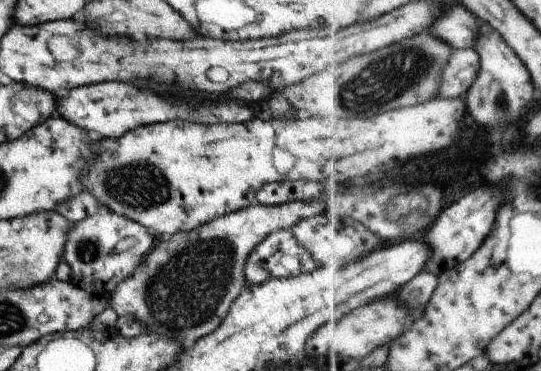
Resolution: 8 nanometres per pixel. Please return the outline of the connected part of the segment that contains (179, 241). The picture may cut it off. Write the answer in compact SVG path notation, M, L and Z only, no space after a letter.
M318 197L310 201L288 201L276 206L255 203L238 211L217 216L216 219L202 223L191 231L157 238L153 247L136 265L132 275L128 275L108 293L107 307L115 312L116 317L134 317L142 321L140 325L144 325L144 329L148 327L152 333L158 333L164 337L176 337L182 341L184 347L190 347L196 339L212 333L220 325L220 321L228 313L230 303L240 295L240 289L247 285L244 280L244 263L254 247L270 233L289 230L302 219L322 214L324 209L326 209L326 203L320 201Z

